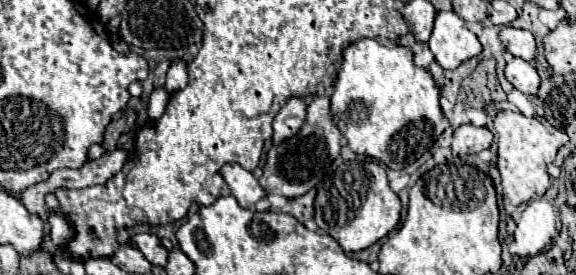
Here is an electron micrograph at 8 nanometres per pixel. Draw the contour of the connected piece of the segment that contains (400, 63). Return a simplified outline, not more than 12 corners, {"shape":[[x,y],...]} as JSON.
{"shape":[[401,44],[343,52],[331,112],[355,154],[401,170],[449,120]]}

